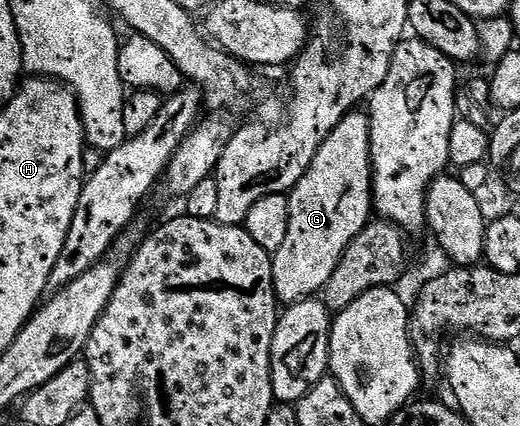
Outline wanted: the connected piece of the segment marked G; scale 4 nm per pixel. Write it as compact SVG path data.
M352 110L345 118L341 118L341 122L337 122L334 130L324 138L309 170L289 193L289 230L281 250L274 252L271 258L276 301L286 306L322 293L333 270L337 270L337 262L341 262L341 254L345 254L349 242L353 242L353 238L361 234L372 216L371 117L366 111Z

